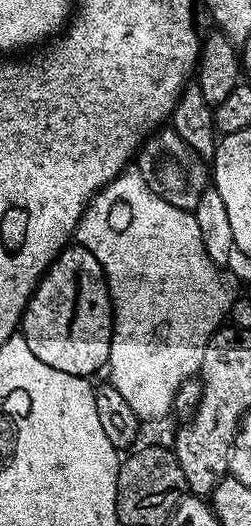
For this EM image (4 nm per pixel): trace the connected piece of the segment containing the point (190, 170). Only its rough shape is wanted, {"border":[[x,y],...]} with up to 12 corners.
{"border":[[171,128],[136,155],[156,197],[193,212],[207,163]]}

